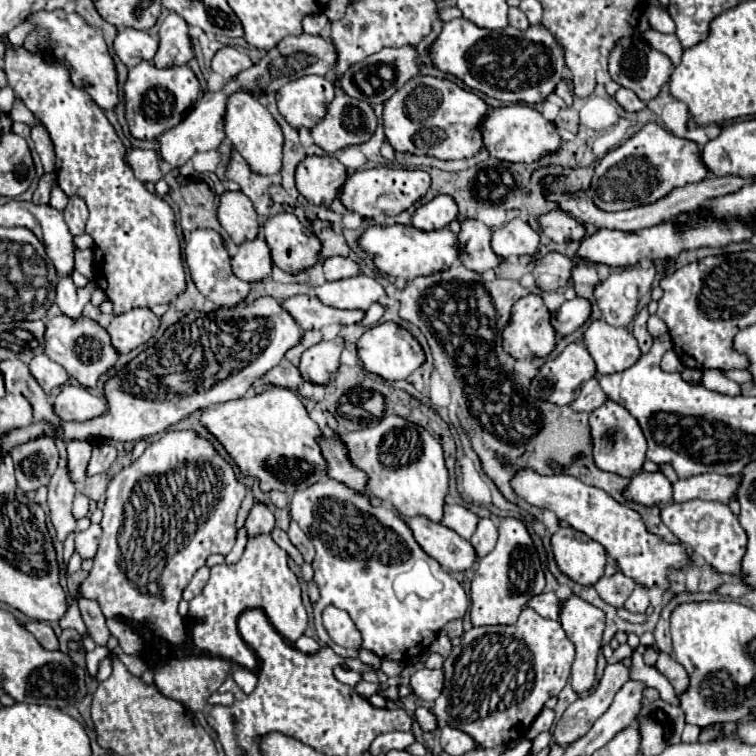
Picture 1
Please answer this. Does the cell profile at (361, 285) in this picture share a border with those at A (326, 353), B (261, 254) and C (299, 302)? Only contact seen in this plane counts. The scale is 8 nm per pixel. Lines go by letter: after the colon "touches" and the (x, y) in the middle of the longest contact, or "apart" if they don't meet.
A: apart
B: apart
C: touches (334, 306)

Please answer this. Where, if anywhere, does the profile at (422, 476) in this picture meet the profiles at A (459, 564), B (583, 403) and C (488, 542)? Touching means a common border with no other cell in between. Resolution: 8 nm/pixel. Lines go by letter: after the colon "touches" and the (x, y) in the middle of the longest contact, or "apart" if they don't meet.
A: touches (422, 516)
B: apart
C: apart

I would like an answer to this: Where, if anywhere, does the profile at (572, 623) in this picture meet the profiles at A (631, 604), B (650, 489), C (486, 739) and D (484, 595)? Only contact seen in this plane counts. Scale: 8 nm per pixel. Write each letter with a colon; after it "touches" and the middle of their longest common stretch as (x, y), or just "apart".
A: apart
B: apart
C: touches (572, 644)
D: apart

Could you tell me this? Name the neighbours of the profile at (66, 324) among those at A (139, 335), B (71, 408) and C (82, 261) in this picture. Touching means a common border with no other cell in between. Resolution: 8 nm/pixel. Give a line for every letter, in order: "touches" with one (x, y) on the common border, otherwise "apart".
A: touches (112, 341)
B: touches (85, 387)
C: apart

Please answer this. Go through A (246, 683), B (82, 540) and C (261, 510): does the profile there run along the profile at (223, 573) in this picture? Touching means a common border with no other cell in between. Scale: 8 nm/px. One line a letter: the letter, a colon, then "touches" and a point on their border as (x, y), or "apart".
A: touches (245, 668)
B: apart
C: touches (259, 533)

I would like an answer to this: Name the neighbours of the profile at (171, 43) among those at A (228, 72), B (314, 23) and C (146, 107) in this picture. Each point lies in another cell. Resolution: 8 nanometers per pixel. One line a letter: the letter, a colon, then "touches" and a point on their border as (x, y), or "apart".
A: apart
B: apart
C: touches (166, 66)

